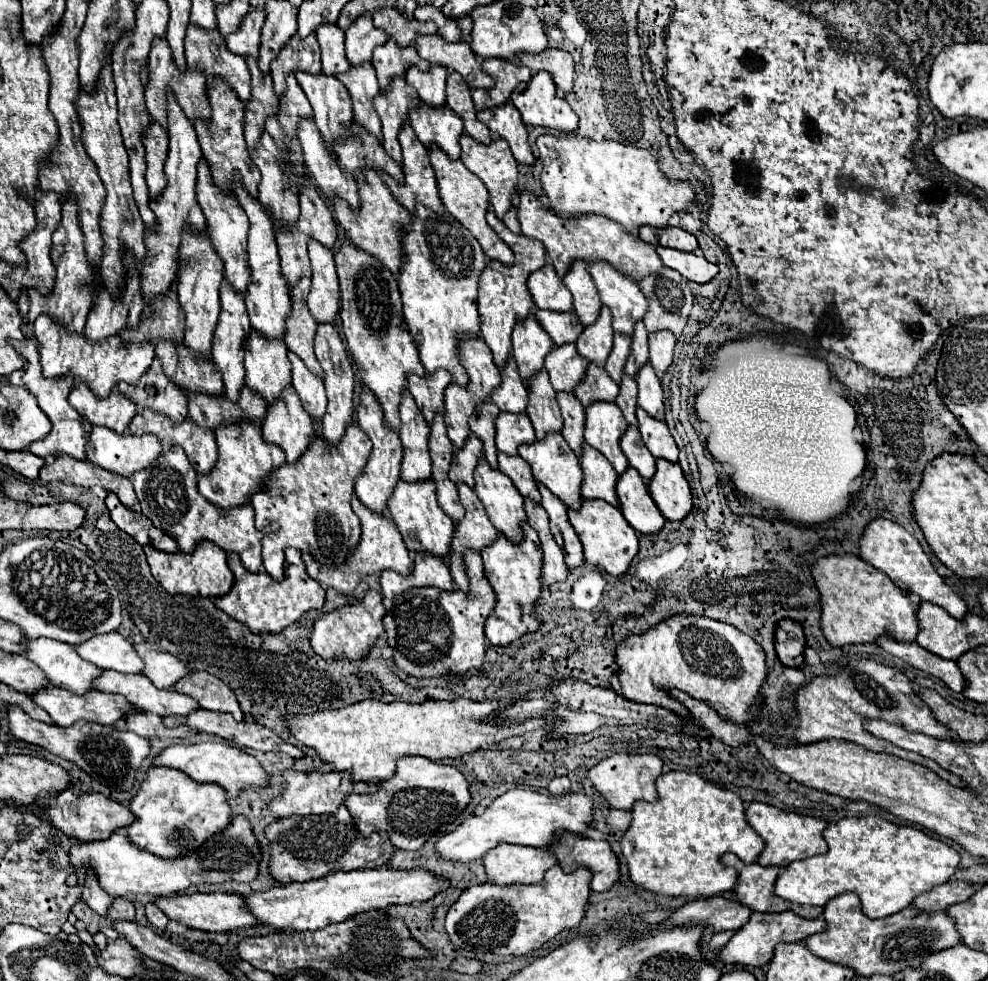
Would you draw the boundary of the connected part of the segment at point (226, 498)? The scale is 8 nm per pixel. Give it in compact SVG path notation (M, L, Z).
M250 423L218 427L214 433L218 443L218 461L208 475L198 479L198 491L212 505L218 505L218 509L232 509L248 503L254 491L262 491L264 479L276 471L286 461L286 457L280 447L264 443L260 429L252 427Z

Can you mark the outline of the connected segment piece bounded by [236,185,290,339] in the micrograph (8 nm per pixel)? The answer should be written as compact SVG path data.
M242 185L236 187L238 201L242 209L246 211L250 219L250 235L248 235L248 259L252 267L252 283L248 287L248 293L244 297L246 309L250 315L250 323L256 333L260 333L266 339L284 339L286 335L286 315L290 315L290 295L286 289L286 281L280 273L280 257L278 257L278 245L272 231L270 215L266 215L266 209L258 205L258 199L252 199Z

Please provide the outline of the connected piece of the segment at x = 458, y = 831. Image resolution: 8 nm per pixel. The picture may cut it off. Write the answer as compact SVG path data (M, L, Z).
M514 789L494 799L490 807L486 807L484 815L470 815L454 831L442 835L436 843L436 853L444 861L466 865L470 861L482 859L490 849L502 843L548 847L554 841L552 835L560 829L584 835L586 827L592 821L592 805L594 801L590 797L578 795L578 793L552 797L552 795L542 795L536 791Z

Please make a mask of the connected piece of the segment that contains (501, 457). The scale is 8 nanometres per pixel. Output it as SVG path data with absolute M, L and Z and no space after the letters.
M498 453L498 463L500 463L500 471L512 479L512 483L516 485L516 489L520 491L520 495L524 499L532 499L534 503L542 501L538 485L532 477L530 465L520 455L512 457L506 453Z

